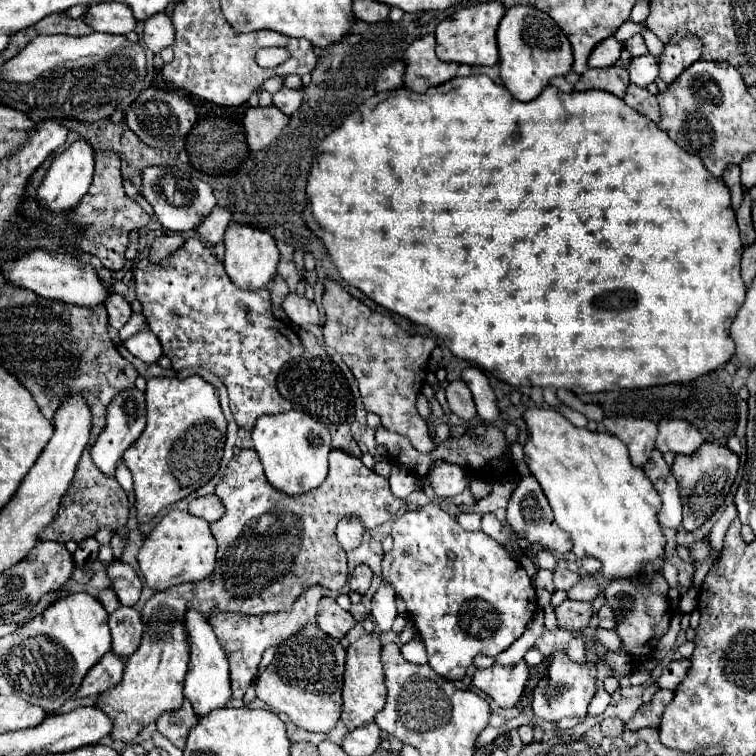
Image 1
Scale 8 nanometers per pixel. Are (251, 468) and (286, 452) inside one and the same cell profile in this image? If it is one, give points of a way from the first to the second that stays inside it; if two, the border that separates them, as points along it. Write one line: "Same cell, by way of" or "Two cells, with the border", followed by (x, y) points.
Two cells, with the border (254, 449), (259, 455), (259, 460), (263, 465), (269, 484), (273, 488), (280, 490), (280, 493), (289, 495)

